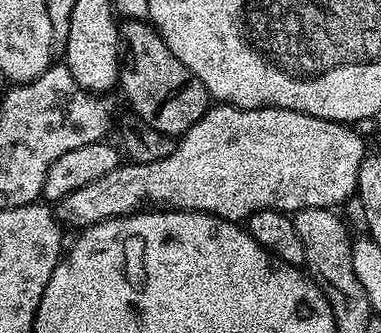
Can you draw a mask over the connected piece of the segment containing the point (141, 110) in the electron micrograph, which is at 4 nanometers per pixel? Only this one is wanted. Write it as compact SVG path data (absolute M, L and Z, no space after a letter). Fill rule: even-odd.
M128 20L125 26L118 30L118 38L122 43L122 57L118 62L118 86L124 89L128 97L131 113L141 118L150 128L157 130L159 134L166 134L176 140L184 131L190 129L201 113L202 105L196 98L188 98L184 102L184 110L180 106L168 106L160 110L187 82L190 75L166 48L166 44L156 33L155 29L144 20ZM124 41L124 46L123 42Z

